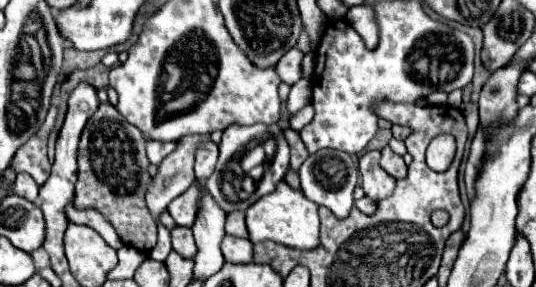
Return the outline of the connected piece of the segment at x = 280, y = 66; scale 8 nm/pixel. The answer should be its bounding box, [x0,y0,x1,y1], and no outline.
[276,48,304,86]

